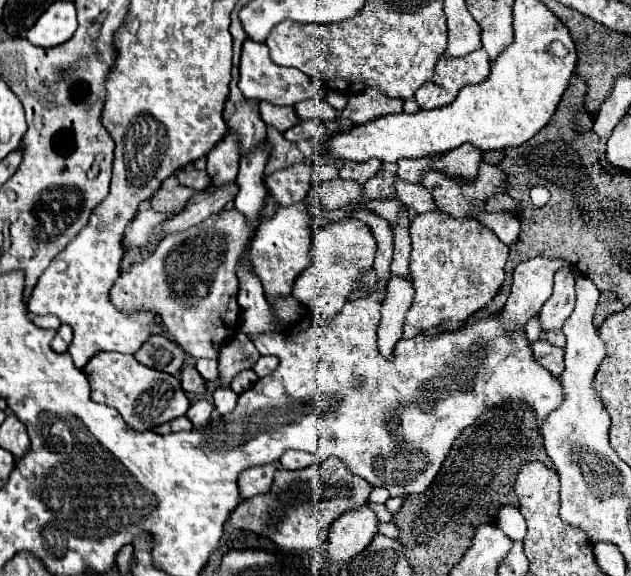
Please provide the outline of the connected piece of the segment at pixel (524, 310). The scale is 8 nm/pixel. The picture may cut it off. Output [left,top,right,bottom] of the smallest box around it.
[502,258,560,332]

